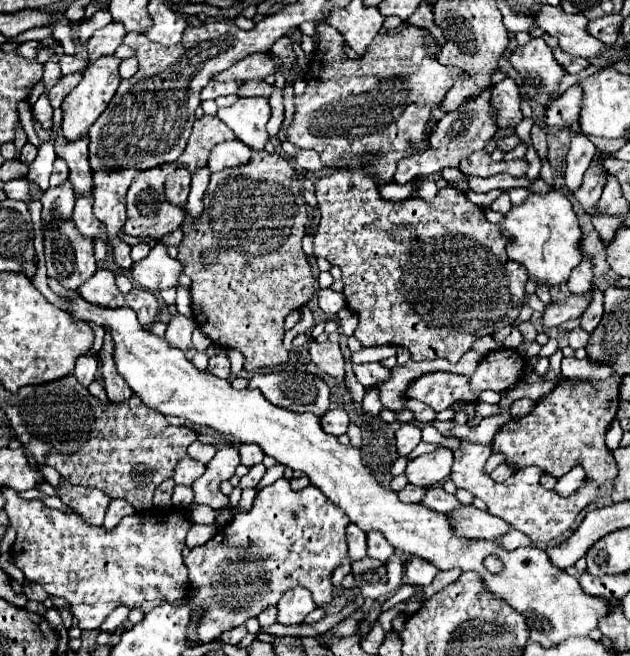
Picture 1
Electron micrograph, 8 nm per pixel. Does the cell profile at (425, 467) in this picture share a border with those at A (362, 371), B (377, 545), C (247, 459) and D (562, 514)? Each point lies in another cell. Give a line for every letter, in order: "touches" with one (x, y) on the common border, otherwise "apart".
A: apart
B: apart
C: apart
D: touches (452, 463)

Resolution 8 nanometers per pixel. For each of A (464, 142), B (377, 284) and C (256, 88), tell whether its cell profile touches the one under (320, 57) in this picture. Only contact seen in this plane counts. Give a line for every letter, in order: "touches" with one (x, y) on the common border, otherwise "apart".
A: touches (395, 171)
B: touches (368, 171)
C: apart

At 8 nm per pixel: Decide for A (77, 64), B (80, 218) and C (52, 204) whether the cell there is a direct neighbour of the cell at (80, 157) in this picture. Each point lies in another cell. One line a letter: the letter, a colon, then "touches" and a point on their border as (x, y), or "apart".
A: apart
B: touches (83, 194)
C: touches (72, 187)

